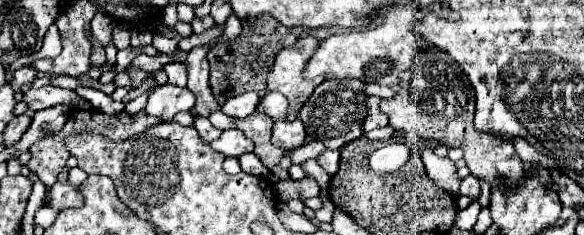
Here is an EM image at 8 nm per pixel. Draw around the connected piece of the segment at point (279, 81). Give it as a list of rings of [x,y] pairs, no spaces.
[[[311,33],[301,35],[293,47],[281,49],[277,53],[275,65],[267,77],[267,89],[279,91],[289,99],[289,121],[297,119],[303,103],[309,99],[313,89],[325,81],[325,77],[303,79],[305,65],[309,63],[309,57],[315,53],[319,43],[321,41]]]

